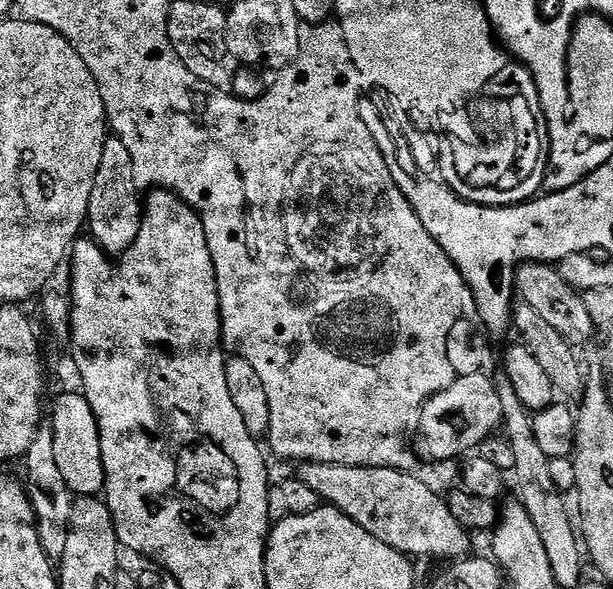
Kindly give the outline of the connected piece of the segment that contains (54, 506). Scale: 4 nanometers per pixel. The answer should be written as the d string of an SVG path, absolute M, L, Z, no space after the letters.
M44 422L39 425L37 434L33 438L33 446L27 451L25 463L27 463L25 484L34 507L36 528L41 538L42 548L52 562L62 561L68 542L75 496L65 482L65 478L61 478L61 470L57 467L57 453L53 450L53 430L50 423Z

